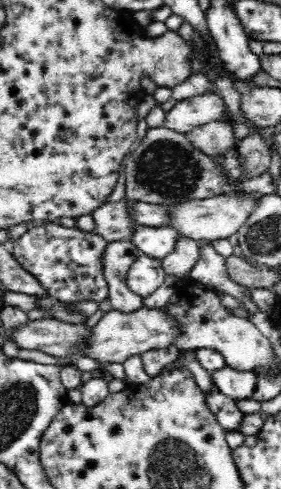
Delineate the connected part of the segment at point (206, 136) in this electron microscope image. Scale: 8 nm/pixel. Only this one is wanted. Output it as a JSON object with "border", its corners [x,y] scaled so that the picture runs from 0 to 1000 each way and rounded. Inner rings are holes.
{"border":[[[797,245],[708,254],[662,272],[683,299],[751,321],[794,313],[840,294],[829,274],[819,249]]]}

